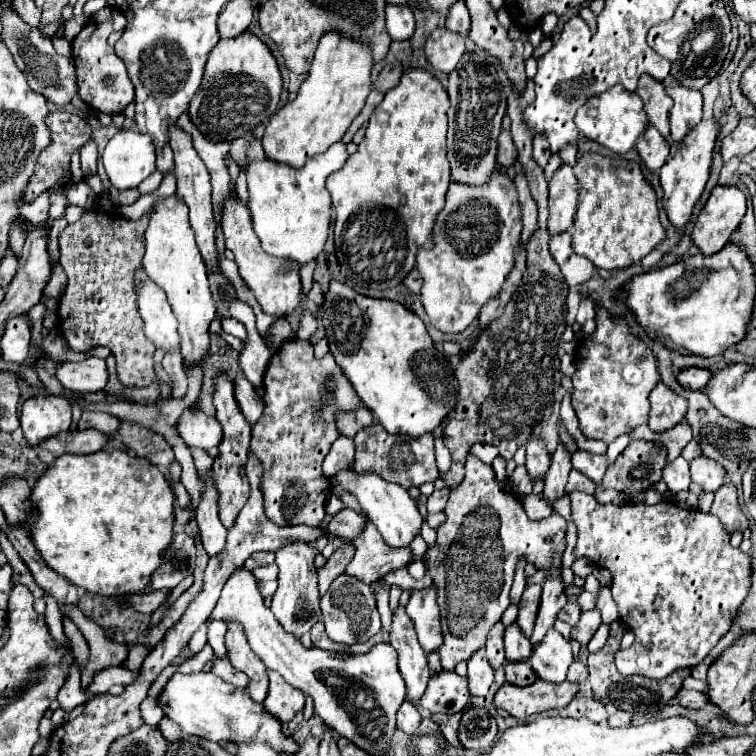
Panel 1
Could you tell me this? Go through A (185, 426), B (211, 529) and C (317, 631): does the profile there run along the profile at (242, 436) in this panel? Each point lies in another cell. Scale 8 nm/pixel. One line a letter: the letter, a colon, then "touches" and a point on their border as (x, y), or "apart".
A: touches (221, 429)
B: touches (217, 501)
C: apart

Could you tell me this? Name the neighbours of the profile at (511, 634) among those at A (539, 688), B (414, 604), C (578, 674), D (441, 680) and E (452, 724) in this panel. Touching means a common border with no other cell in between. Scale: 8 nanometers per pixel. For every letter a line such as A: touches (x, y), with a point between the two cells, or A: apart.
A: apart
B: apart
C: apart
D: apart
E: apart

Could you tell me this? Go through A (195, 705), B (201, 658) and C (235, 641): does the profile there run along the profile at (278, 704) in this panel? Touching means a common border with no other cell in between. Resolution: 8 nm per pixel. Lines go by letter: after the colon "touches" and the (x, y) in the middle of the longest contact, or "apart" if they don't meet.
A: touches (273, 715)
B: apart
C: touches (267, 686)

